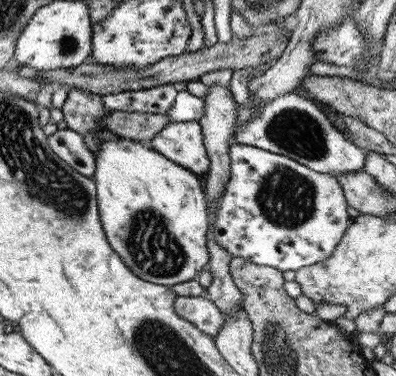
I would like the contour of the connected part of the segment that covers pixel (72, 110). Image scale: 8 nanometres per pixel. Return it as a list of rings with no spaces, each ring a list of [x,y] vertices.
[[[71,87],[67,89],[66,97],[60,108],[62,119],[67,128],[81,134],[87,149],[95,155],[101,142],[104,141],[100,141],[91,132],[108,130],[104,125],[100,125],[100,117],[108,112],[101,102],[101,96]]]

